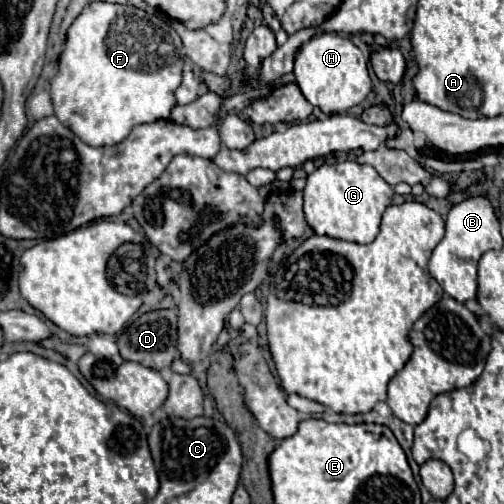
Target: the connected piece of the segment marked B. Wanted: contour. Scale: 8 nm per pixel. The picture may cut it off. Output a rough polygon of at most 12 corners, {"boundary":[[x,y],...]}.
{"boundary":[[486,198],[456,204],[428,260],[458,302],[478,298],[478,260],[502,248]]}

